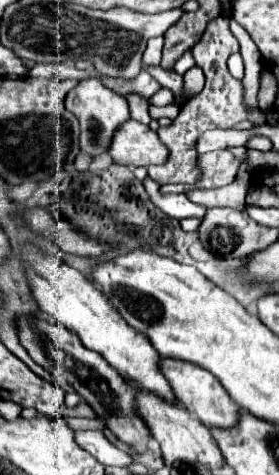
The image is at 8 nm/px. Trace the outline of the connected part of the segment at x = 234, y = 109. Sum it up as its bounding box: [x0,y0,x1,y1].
[148,21,250,185]

